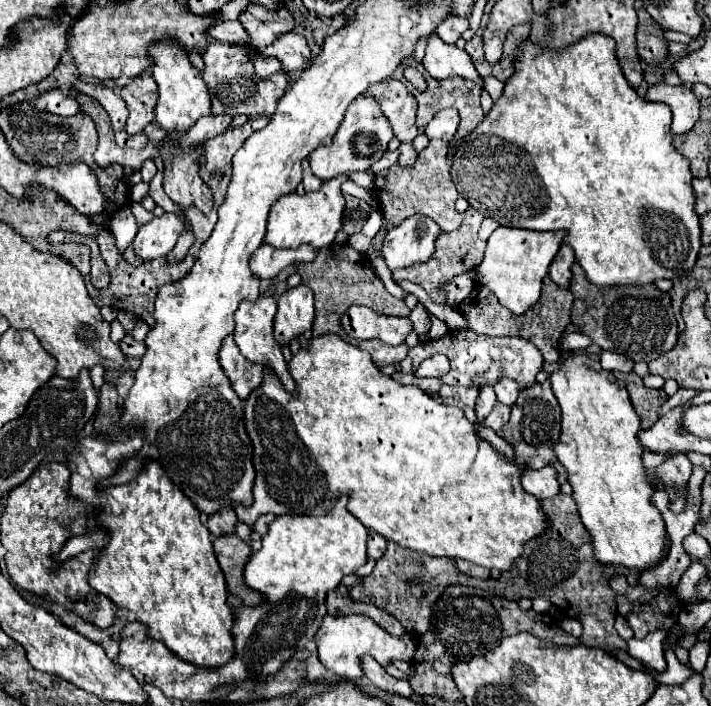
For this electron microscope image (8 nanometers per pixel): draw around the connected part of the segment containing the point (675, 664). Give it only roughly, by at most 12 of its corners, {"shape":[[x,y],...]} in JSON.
{"shape":[[671,648],[665,650],[667,670],[655,674],[659,684],[683,684],[693,670],[681,664]]}

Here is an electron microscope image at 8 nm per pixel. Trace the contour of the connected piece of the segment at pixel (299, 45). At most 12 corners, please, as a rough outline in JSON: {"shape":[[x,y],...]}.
{"shape":[[297,32],[275,38],[265,56],[277,58],[287,72],[311,62],[307,40]]}

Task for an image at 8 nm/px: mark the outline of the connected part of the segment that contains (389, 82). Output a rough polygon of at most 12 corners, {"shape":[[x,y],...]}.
{"shape":[[387,78],[367,90],[397,138],[415,138],[415,98]]}

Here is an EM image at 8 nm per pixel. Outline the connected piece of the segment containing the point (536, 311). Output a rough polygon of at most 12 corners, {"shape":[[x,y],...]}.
{"shape":[[543,280],[515,316],[483,284],[457,304],[473,332],[521,336],[545,362],[561,356],[573,294]]}

